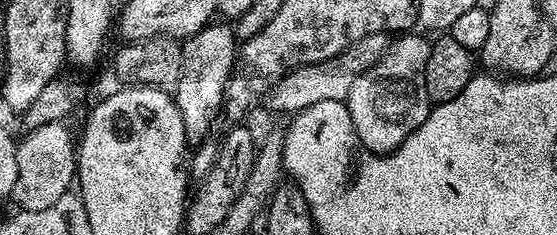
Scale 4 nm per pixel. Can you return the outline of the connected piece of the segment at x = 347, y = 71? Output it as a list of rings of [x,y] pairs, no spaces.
[[[375,32],[358,42],[354,42],[346,50],[342,50],[342,54],[338,54],[334,58],[326,58],[326,62],[305,64],[303,68],[296,68],[287,76],[279,77],[273,83],[276,85],[273,86],[272,93],[268,96],[269,110],[295,114],[301,112],[303,108],[314,106],[314,102],[347,101],[350,86],[354,86],[354,82],[362,73],[370,70],[370,66],[374,66],[374,62],[378,62],[378,58],[382,58],[389,43],[389,33]]]

